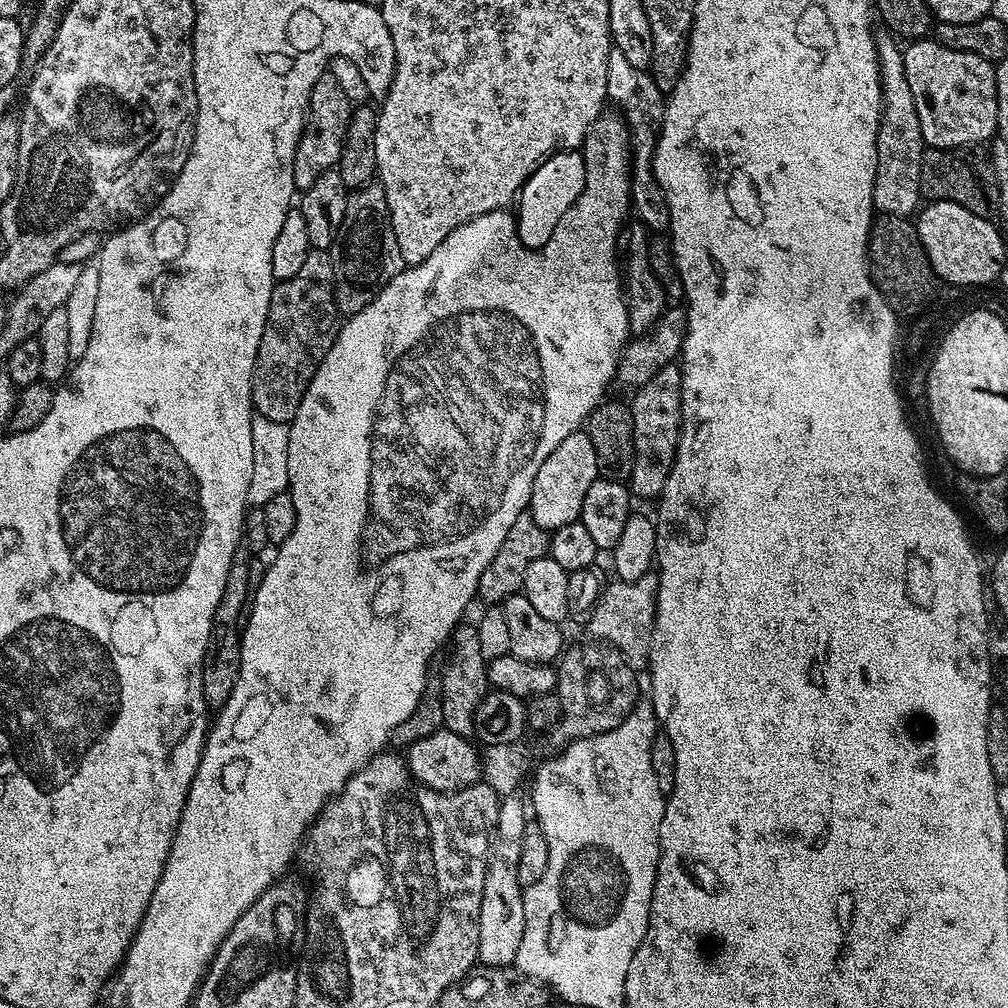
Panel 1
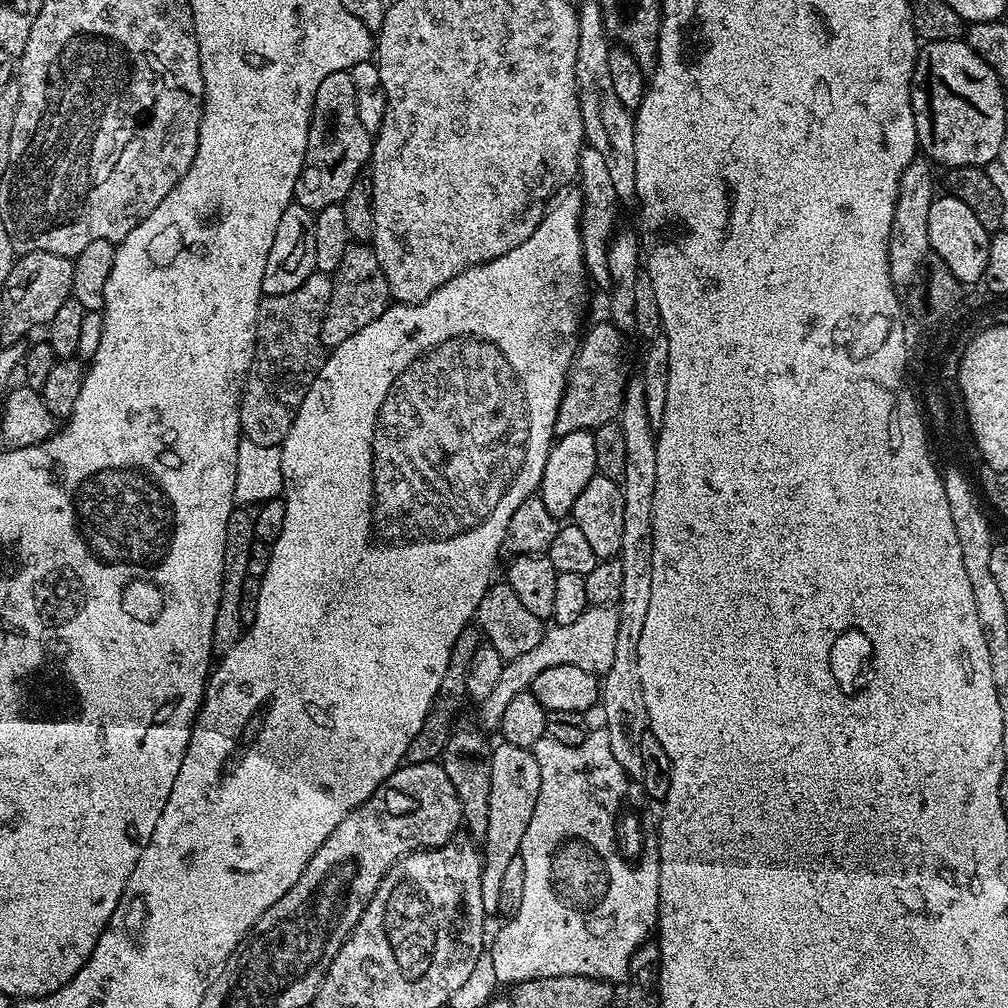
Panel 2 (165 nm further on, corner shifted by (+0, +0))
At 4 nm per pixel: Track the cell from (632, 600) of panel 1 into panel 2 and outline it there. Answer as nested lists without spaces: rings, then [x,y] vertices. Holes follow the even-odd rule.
[[[589,606],[576,622],[570,625],[555,625],[549,627],[544,633],[542,642],[538,642],[538,646],[534,646],[526,654],[518,654],[518,658],[507,661],[505,663],[502,674],[499,675],[499,681],[495,683],[494,690],[491,694],[486,694],[486,698],[479,701],[480,708],[480,724],[479,727],[484,730],[499,729],[502,722],[502,713],[506,711],[506,706],[518,694],[529,691],[534,682],[534,678],[538,678],[538,674],[542,674],[542,670],[550,670],[550,666],[579,666],[587,672],[603,674],[610,670],[610,662],[614,662],[614,645],[618,639],[618,618],[619,611],[615,607],[595,607]]]

